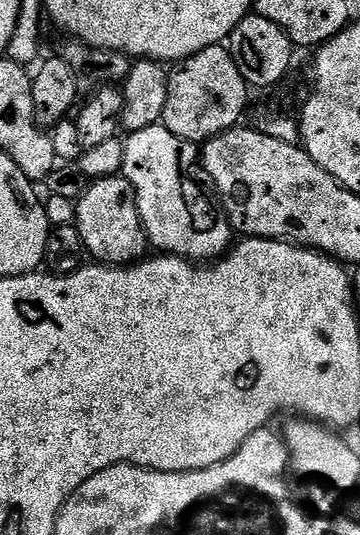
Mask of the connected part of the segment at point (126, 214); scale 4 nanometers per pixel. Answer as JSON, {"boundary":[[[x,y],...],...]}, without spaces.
{"boundary":[[[124,175],[99,178],[92,183],[86,184],[85,192],[75,202],[75,224],[85,244],[84,252],[88,256],[90,253],[93,256],[90,258],[94,262],[124,267],[134,264],[146,256],[147,238],[145,236],[145,228],[141,226],[141,216],[137,210],[135,191]]]}

